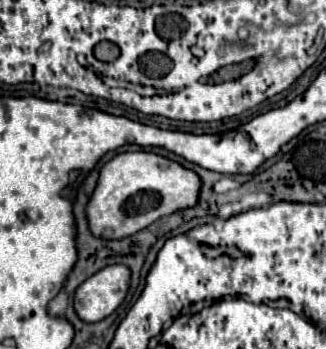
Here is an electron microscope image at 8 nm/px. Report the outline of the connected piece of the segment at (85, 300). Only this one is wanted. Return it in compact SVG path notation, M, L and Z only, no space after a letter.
M113 264L87 278L75 292L75 310L85 322L99 322L113 314L129 292L131 270Z

